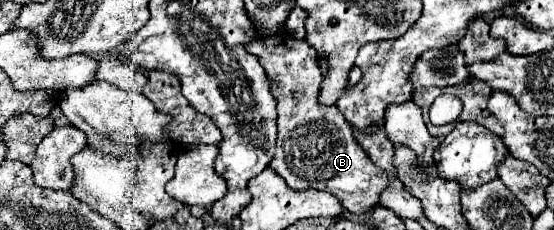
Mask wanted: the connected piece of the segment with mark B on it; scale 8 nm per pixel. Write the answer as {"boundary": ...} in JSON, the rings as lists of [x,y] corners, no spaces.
{"boundary":[[[278,34],[254,40],[246,46],[246,50],[258,56],[270,76],[272,94],[278,100],[276,154],[268,168],[278,172],[278,176],[282,176],[292,190],[316,188],[330,192],[352,214],[364,214],[376,206],[380,192],[388,186],[386,172],[374,166],[358,142],[354,142],[352,130],[348,128],[350,124],[336,104],[320,104],[318,96],[322,74],[316,66],[316,48],[290,34]]]}

